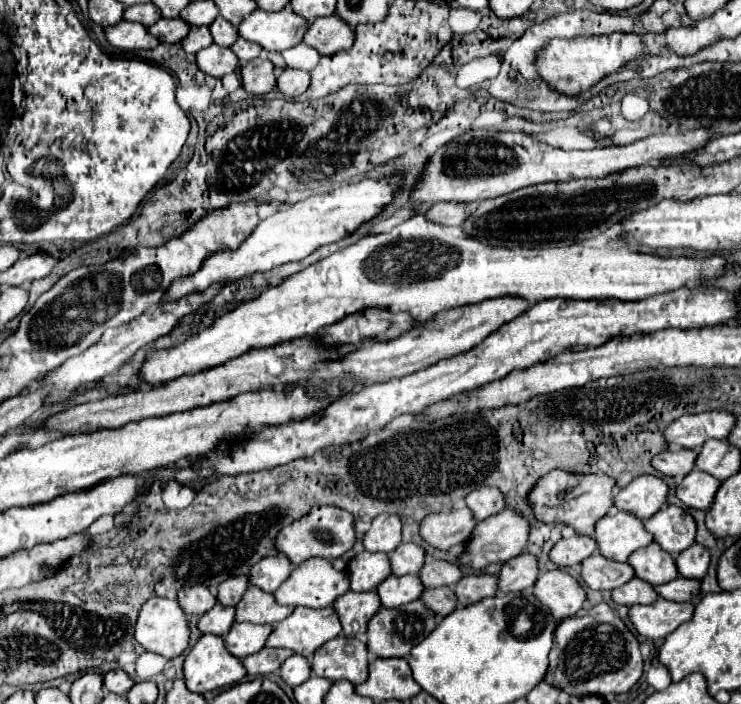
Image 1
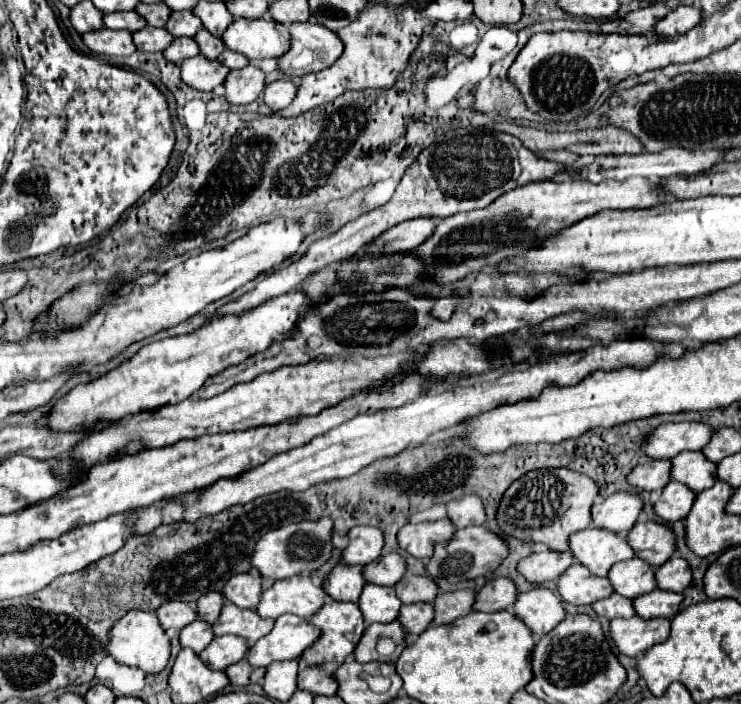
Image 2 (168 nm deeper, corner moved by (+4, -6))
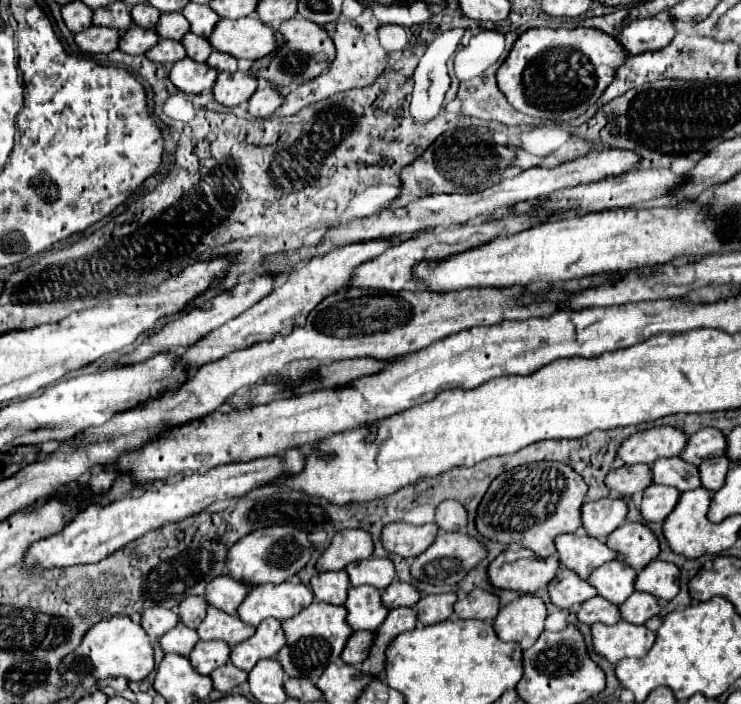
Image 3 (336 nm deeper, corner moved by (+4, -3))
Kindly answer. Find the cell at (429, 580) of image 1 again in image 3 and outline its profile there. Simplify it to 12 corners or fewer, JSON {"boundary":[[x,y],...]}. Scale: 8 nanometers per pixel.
{"boundary":[[392,582],[382,590],[384,606],[416,606],[422,592],[414,584]]}

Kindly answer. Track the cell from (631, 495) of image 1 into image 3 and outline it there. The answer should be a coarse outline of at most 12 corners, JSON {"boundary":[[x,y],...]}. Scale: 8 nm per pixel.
{"boundary":[[612,498],[582,506],[586,534],[606,538],[626,520],[628,506]]}

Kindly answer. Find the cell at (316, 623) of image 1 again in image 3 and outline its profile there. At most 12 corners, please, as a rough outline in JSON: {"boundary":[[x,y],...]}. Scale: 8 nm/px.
{"boundary":[[268,618],[232,648],[230,662],[250,672],[284,648],[282,620]]}

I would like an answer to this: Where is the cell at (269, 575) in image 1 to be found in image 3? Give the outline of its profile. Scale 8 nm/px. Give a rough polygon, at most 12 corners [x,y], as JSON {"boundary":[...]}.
{"boundary":[[216,576],[204,598],[228,614],[236,614],[250,586],[232,576]]}

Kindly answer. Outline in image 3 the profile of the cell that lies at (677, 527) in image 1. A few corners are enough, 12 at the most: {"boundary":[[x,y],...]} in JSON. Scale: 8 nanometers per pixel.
{"boundary":[[624,522],[606,538],[616,560],[646,568],[660,554],[656,534]]}

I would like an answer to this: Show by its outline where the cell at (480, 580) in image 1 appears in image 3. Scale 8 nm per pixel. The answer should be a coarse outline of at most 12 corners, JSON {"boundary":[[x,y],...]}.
{"boundary":[[456,592],[424,596],[418,620],[428,626],[454,614]]}

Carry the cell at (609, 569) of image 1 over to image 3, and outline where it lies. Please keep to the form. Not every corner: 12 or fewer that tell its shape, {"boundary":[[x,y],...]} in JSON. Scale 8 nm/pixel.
{"boundary":[[570,568],[548,584],[552,604],[570,608],[598,592]]}

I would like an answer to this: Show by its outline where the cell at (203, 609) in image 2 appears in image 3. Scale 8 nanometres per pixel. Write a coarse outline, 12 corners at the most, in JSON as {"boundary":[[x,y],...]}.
{"boundary":[[202,596],[180,604],[180,622],[198,628],[208,610]]}

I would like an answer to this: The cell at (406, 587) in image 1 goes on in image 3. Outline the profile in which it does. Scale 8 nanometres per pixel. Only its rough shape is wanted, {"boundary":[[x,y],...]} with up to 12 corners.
{"boundary":[[352,586],[344,606],[354,630],[378,630],[390,612],[372,586]]}

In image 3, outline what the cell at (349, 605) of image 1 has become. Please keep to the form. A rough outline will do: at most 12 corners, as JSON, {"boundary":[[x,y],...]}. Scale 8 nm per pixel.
{"boundary":[[312,602],[284,620],[276,656],[288,676],[318,680],[352,636],[348,610]]}

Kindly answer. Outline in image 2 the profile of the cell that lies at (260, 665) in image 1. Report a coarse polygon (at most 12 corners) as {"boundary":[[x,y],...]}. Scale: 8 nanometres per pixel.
{"boundary":[[246,659],[226,667],[230,685],[260,683],[264,669]]}

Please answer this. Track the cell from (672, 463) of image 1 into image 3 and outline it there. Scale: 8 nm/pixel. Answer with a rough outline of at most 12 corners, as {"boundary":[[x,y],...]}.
{"boundary":[[632,464],[606,476],[608,488],[624,496],[652,484],[648,464]]}

